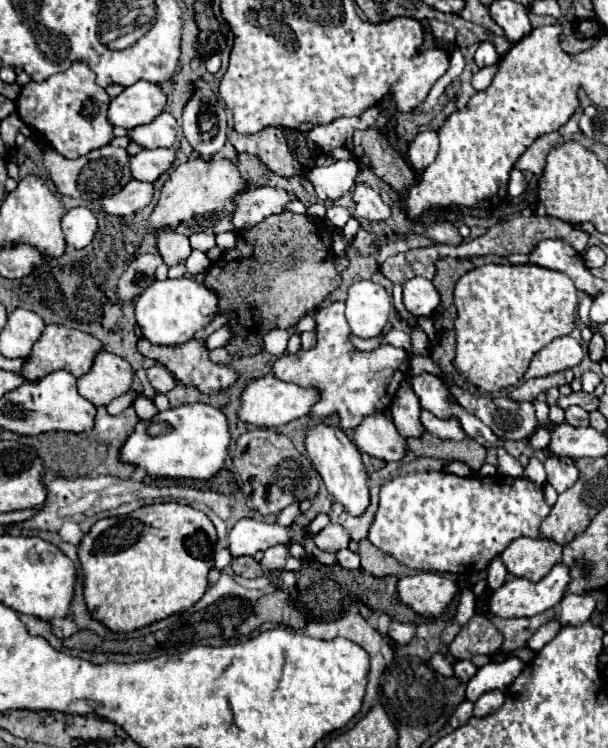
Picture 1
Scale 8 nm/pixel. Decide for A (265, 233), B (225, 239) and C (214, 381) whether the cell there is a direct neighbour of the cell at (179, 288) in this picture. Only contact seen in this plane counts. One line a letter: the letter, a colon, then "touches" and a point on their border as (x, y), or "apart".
A: touches (215, 291)
B: apart
C: touches (166, 345)

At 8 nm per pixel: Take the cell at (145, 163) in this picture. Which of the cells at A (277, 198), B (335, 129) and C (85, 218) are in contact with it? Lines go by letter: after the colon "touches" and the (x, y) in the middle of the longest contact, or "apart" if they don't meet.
A: apart
B: apart
C: apart

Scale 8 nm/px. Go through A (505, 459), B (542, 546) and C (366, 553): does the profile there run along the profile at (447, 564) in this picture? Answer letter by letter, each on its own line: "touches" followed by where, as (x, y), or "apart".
A: touches (509, 476)
B: touches (518, 537)
C: touches (389, 555)

